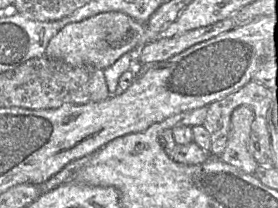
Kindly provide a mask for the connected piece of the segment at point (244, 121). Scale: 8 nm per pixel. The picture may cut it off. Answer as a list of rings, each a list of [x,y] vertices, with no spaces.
[[[247,105],[237,107],[231,114],[228,140],[220,160],[246,174],[254,174],[257,162],[248,150],[254,114]]]

